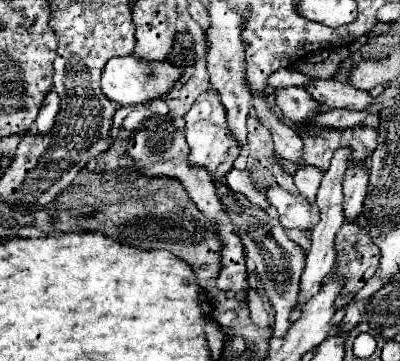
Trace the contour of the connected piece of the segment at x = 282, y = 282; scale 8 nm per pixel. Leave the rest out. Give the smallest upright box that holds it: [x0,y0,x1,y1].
[223,192,307,336]

